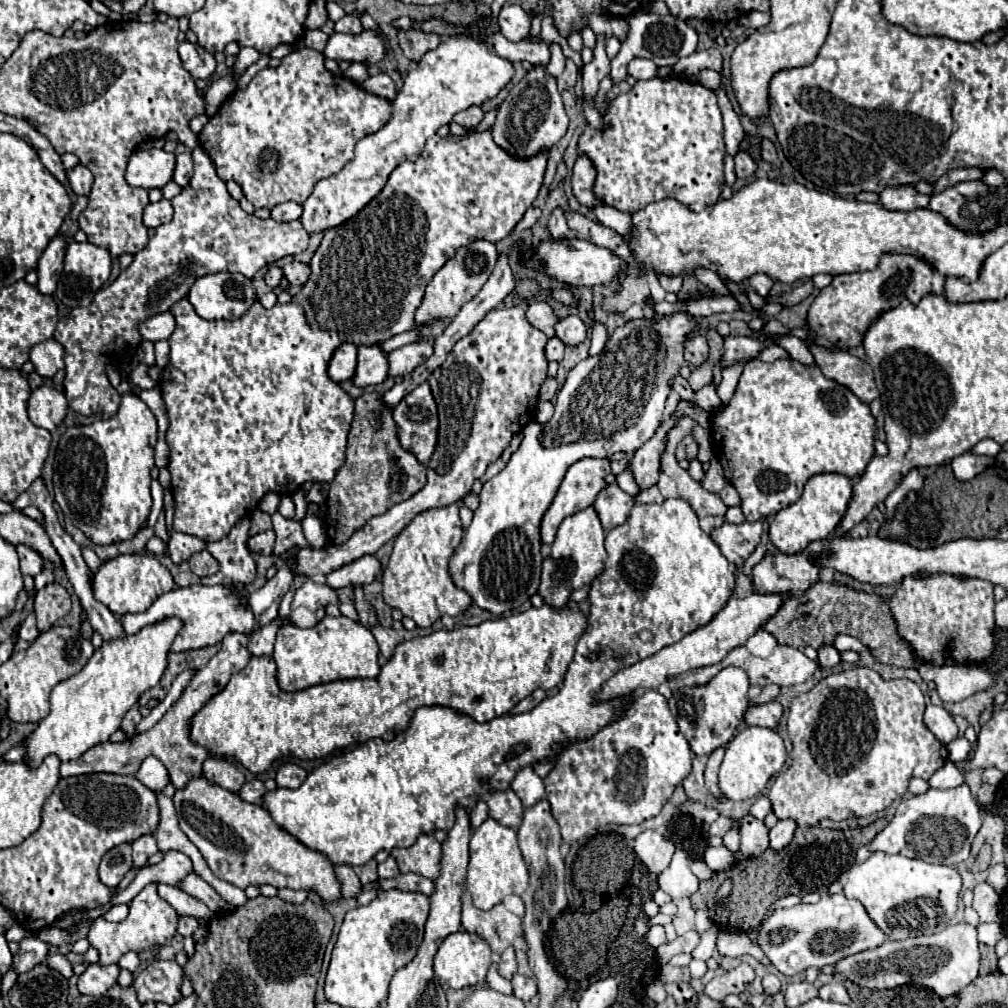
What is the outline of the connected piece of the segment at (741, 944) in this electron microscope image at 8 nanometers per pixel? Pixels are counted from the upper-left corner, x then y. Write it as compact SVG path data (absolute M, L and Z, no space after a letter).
M724 930L724 932L720 932L716 946L718 946L720 954L724 954L724 956L750 954L760 964L764 964L764 966L770 964L770 960L766 958L766 954L762 954L762 950L758 946L754 946L754 942L742 930Z

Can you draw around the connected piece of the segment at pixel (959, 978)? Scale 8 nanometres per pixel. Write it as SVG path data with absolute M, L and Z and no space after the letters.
M950 924L940 934L916 936L906 940L886 940L874 950L846 956L834 964L834 970L860 988L888 990L904 984L918 984L934 990L938 996L956 996L978 976L978 938L970 924Z

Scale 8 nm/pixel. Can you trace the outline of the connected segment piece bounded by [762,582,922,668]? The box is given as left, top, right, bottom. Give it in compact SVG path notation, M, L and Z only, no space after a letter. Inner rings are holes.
M816 582L810 586L810 590L806 590L806 594L790 596L762 628L776 636L778 644L796 646L798 650L804 650L806 646L820 648L824 644L834 644L838 634L848 634L860 638L870 648L872 656L884 664L904 668L918 668L922 664L922 660L910 650L910 644L898 634L894 616L890 614L888 598L882 598L880 594L858 592L838 582ZM832 614L836 614L836 622L830 622Z

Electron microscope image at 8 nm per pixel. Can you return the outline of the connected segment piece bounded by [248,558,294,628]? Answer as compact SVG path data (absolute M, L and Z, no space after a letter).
M288 558L284 562L284 566L276 572L274 578L270 578L258 592L254 592L254 594L248 596L250 610L254 612L254 618L258 622L258 628L266 626L268 622L272 622L278 616L280 600L290 590L290 584L294 580L294 576L290 572L292 570L292 564L294 564L294 558Z

